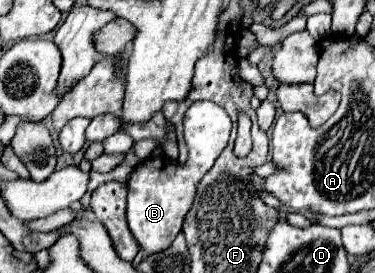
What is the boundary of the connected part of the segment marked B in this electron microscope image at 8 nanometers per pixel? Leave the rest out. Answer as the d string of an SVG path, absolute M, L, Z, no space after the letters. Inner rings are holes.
M196 102L196 104L192 104L188 108L186 116L184 116L184 136L186 136L186 144L188 144L188 160L186 160L186 164L178 164L178 162L172 162L168 158L146 158L132 172L132 176L128 180L128 210L126 210L126 218L128 218L128 228L130 228L132 236L136 238L138 246L146 254L162 252L178 236L178 232L182 230L182 220L184 220L188 208L192 206L196 184L198 184L200 176L204 176L204 172L208 172L208 166L214 164L214 158L220 156L220 152L228 144L230 128L232 128L230 116L226 114L226 110L222 106L218 106L214 102Z

